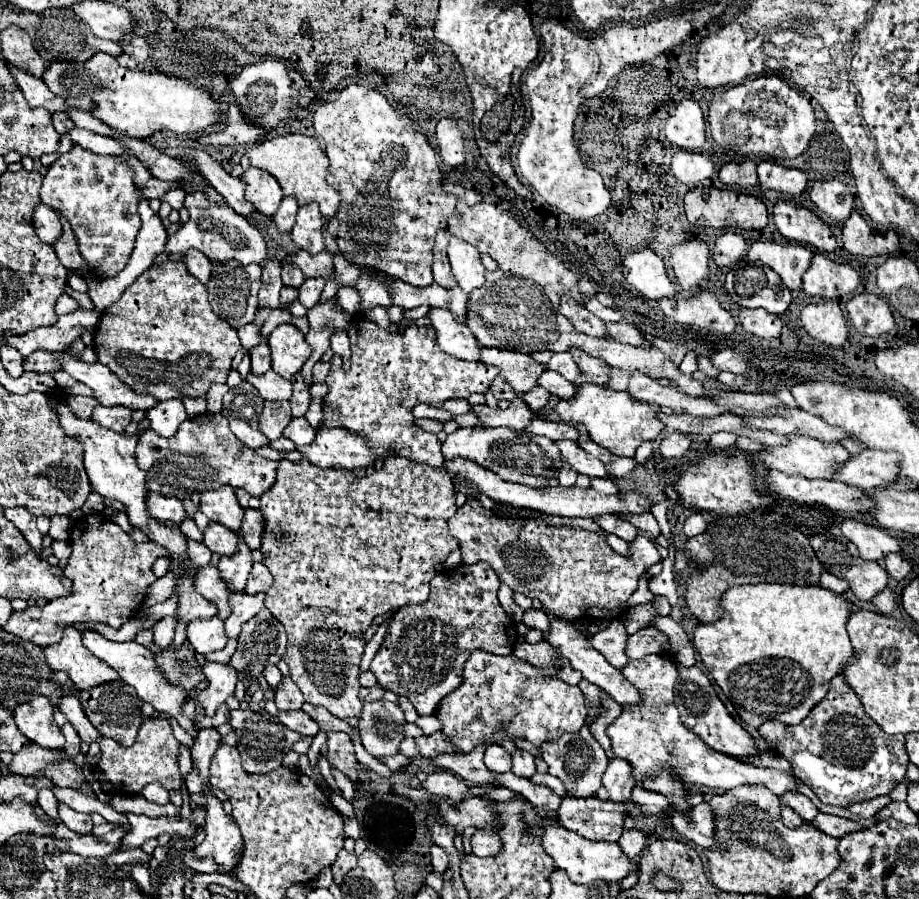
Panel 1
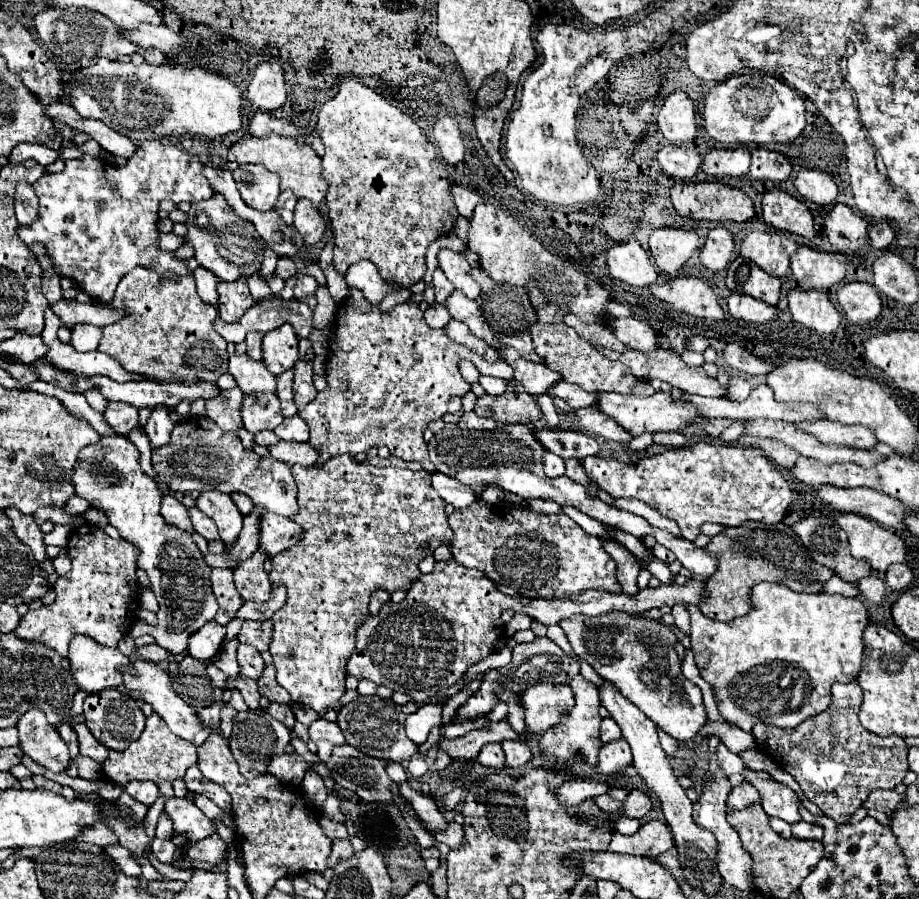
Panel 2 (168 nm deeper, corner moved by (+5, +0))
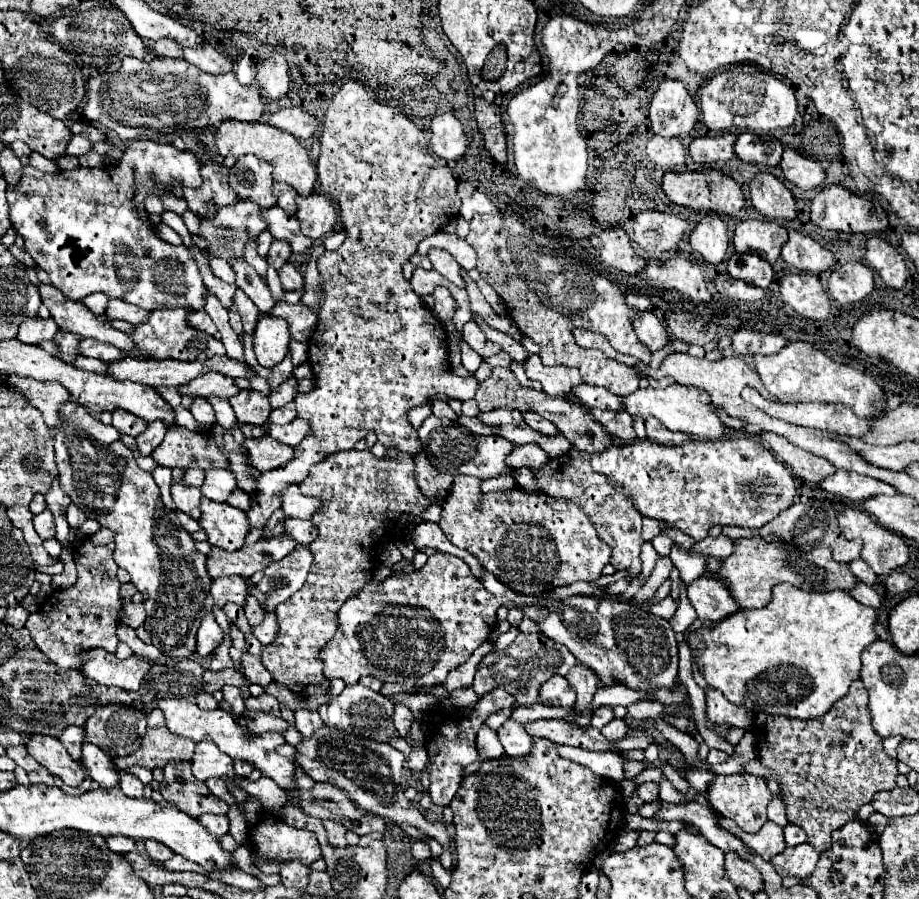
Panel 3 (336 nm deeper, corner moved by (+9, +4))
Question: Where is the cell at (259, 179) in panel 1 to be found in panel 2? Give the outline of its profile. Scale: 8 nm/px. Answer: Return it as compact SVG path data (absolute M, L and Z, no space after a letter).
M238 165L238 169L234 171L234 181L242 199L250 207L258 211L274 209L274 203L280 195L278 175L270 173L262 165Z

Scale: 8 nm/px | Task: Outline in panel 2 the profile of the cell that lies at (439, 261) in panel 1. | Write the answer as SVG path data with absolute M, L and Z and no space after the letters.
M440 267L434 271L432 287L434 287L434 293L436 293L436 301L438 301L438 303L444 303L444 301L446 301L446 297L454 291L452 283L446 279L446 275L444 275L444 271L442 271Z

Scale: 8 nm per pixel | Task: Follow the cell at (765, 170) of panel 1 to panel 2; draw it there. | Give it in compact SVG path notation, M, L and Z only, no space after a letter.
M754 149L750 177L760 181L786 181L792 173L792 163L778 151Z

